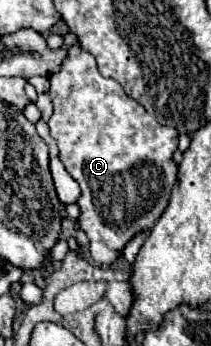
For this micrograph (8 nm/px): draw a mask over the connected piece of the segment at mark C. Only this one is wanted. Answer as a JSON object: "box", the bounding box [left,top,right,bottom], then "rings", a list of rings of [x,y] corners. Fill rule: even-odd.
{"box":[49,46,177,264],"rings":[[[71,46],[69,56],[61,72],[51,76],[49,96],[53,100],[53,116],[49,118],[49,132],[59,144],[59,158],[67,172],[79,182],[79,226],[89,238],[89,250],[97,264],[113,264],[125,244],[139,232],[149,232],[163,210],[167,208],[171,188],[177,182],[177,164],[173,162],[173,152],[177,150],[177,130],[161,126],[151,114],[147,114],[139,102],[129,98],[119,82],[113,78],[103,78],[97,70],[95,58]]]}

